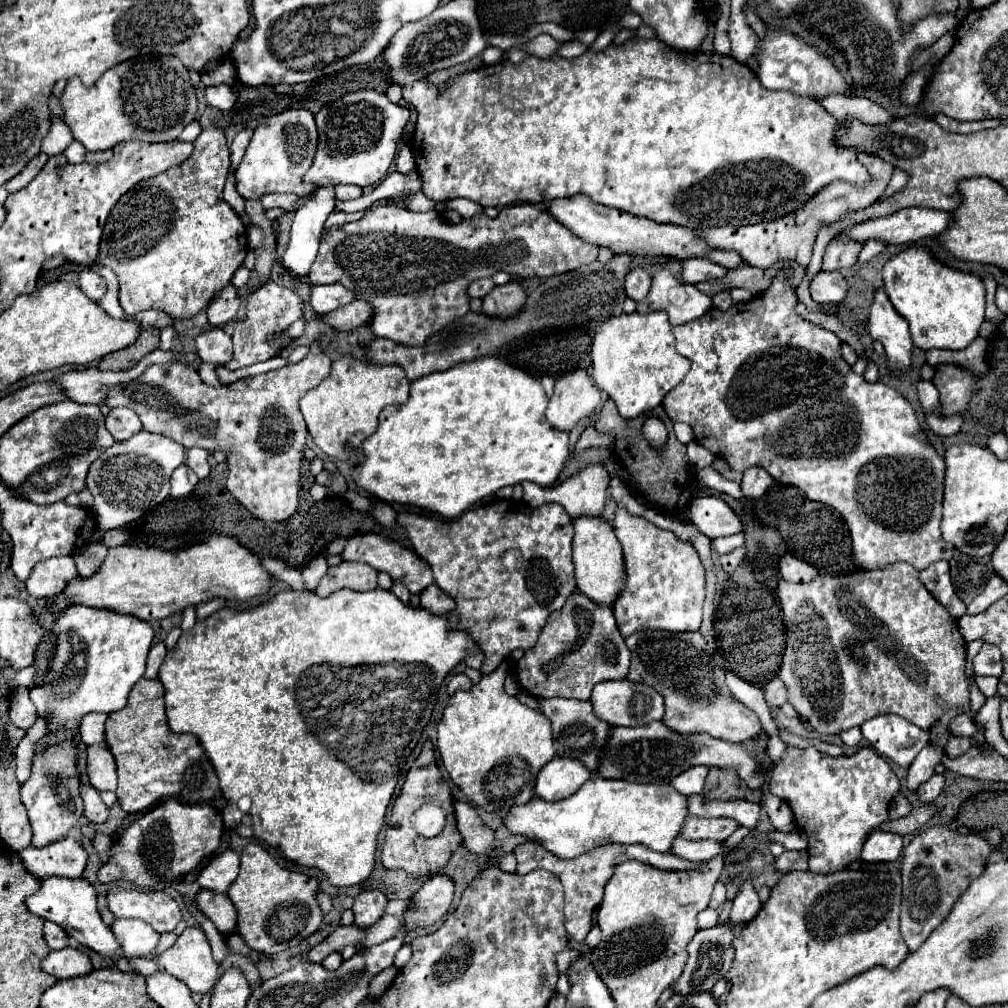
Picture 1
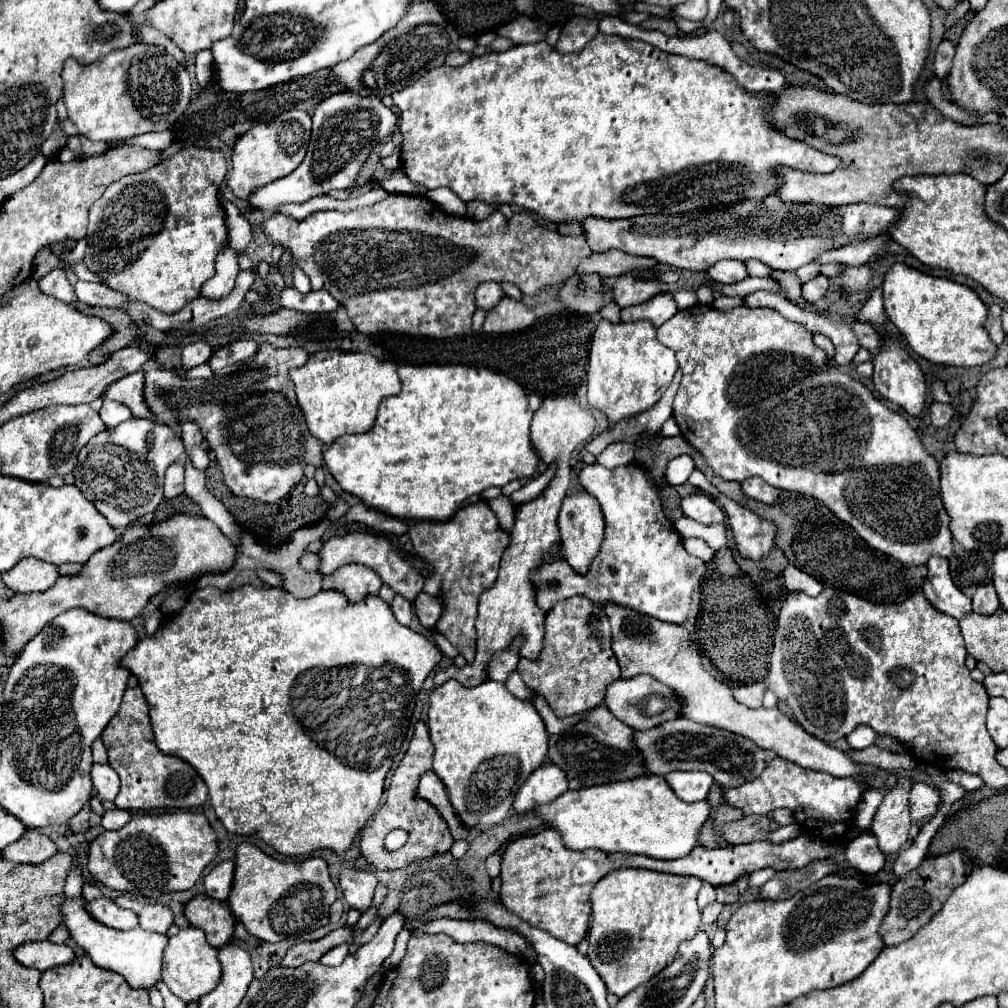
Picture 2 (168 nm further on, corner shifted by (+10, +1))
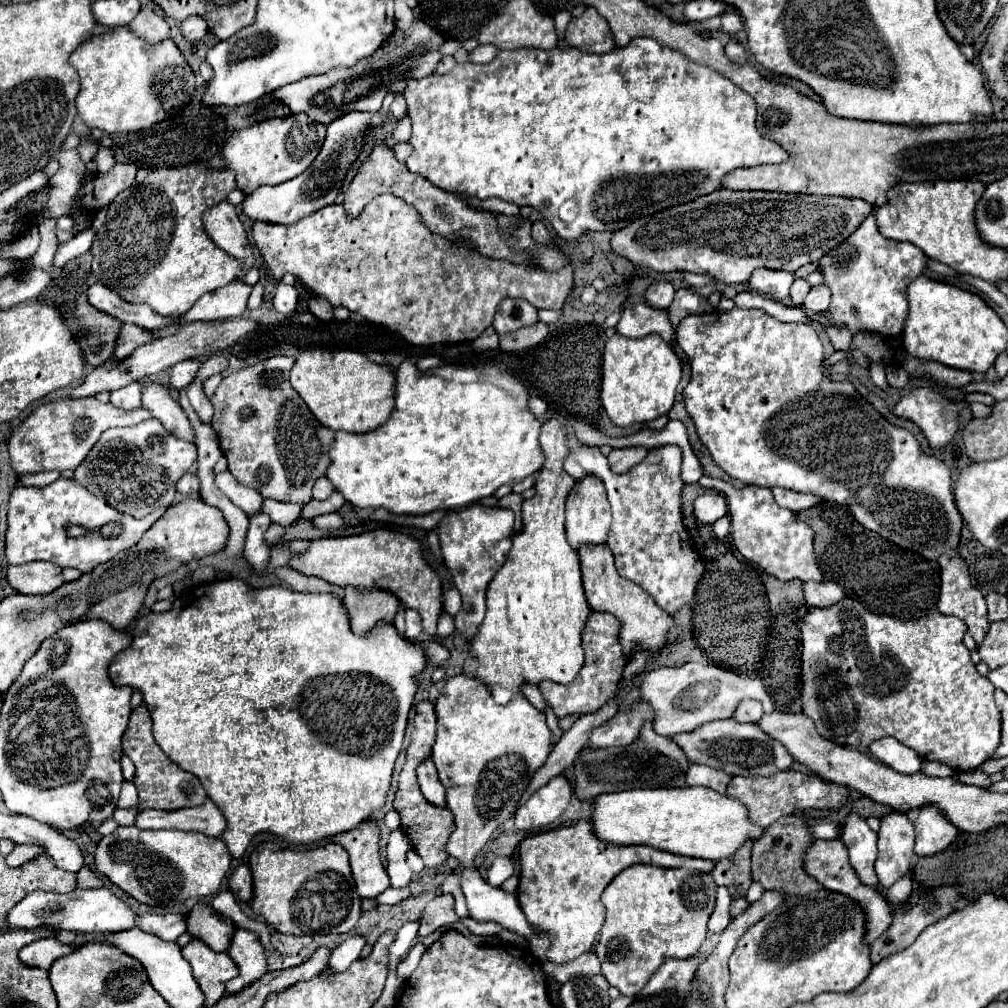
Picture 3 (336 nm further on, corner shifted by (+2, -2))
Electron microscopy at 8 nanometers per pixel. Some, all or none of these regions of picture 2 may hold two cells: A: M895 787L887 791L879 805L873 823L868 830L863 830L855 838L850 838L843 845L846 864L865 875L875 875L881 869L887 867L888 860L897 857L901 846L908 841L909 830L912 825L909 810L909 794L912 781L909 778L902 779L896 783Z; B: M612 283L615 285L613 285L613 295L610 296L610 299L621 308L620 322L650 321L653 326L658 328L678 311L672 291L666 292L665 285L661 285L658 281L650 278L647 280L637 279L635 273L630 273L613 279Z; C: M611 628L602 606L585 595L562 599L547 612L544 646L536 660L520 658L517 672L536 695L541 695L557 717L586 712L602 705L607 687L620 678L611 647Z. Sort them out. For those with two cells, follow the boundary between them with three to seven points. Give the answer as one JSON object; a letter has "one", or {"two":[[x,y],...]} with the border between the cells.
{"A":{"two":[[867,830],[875,838],[880,852],[888,859]]},"B":{"two":[[665,292],[660,292],[648,300],[636,305],[625,306],[621,309]]},"C":"one"}

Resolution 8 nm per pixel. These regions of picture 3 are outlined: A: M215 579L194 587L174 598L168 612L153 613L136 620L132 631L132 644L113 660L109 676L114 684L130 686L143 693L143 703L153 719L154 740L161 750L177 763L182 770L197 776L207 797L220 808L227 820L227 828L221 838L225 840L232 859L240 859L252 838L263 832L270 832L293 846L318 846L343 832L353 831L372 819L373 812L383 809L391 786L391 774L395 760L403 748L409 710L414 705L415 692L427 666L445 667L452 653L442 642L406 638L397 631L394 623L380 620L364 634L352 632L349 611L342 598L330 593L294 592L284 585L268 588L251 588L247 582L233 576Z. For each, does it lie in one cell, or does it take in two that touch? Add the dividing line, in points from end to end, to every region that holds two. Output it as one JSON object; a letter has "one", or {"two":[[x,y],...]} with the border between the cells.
{"A":"one"}

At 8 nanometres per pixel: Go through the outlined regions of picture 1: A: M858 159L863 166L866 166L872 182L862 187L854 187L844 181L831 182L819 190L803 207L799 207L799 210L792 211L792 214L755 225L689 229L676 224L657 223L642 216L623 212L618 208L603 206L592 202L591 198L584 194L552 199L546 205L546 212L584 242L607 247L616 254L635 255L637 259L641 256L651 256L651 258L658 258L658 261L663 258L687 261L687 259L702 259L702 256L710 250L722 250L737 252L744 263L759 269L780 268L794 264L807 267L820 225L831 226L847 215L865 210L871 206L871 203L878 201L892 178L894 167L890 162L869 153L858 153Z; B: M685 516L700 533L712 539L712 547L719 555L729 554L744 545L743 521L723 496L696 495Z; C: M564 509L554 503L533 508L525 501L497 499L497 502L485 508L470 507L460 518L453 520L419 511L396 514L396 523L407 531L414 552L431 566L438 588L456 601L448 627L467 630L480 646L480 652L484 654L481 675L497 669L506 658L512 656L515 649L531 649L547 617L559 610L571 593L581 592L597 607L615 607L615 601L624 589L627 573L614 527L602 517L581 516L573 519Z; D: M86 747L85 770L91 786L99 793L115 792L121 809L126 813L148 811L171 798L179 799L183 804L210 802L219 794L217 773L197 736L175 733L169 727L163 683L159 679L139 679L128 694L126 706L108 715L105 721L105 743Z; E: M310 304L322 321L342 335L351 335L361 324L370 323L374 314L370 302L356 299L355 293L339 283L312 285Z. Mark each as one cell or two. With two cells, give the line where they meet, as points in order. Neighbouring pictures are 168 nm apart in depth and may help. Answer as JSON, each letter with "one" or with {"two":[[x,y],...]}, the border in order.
{"A":{"two":[[694,229],[694,232],[710,249]]},"B":{"two":[[743,533],[732,533],[712,539]]},"C":{"two":[[573,519],[571,521],[574,529],[574,535],[571,540],[571,561],[576,590]]},"D":{"two":[[106,743],[115,762],[117,775],[115,791]]},"E":{"two":[[355,299],[338,307],[321,316]]}}

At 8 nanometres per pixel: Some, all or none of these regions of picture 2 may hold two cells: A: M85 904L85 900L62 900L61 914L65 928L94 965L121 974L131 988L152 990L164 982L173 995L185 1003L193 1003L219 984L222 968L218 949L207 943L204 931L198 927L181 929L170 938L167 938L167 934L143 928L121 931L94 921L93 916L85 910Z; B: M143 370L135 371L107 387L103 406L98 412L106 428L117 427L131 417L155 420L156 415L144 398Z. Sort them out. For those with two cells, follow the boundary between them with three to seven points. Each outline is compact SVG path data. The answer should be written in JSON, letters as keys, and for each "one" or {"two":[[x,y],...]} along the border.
{"A":{"two":[[168,938],[163,949],[161,970],[163,981]]},"B":{"two":[[104,399],[119,400],[134,416]]}}

